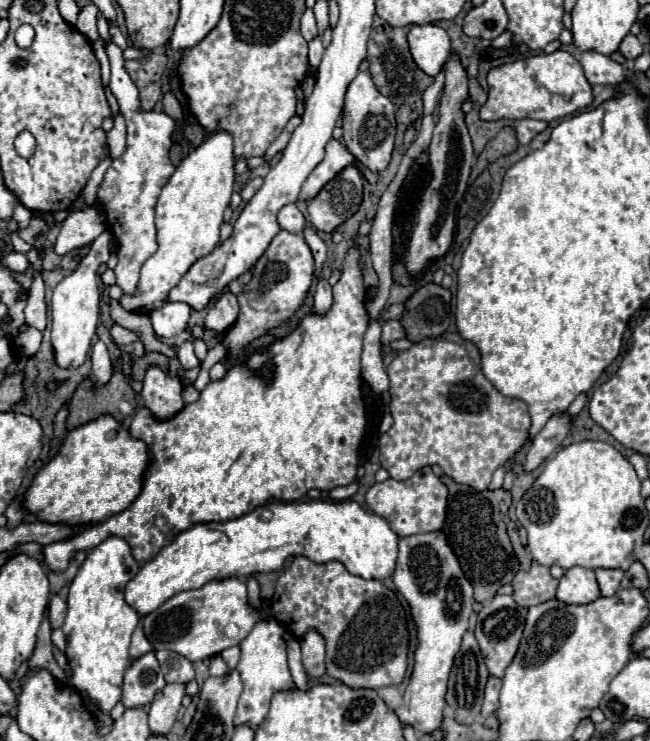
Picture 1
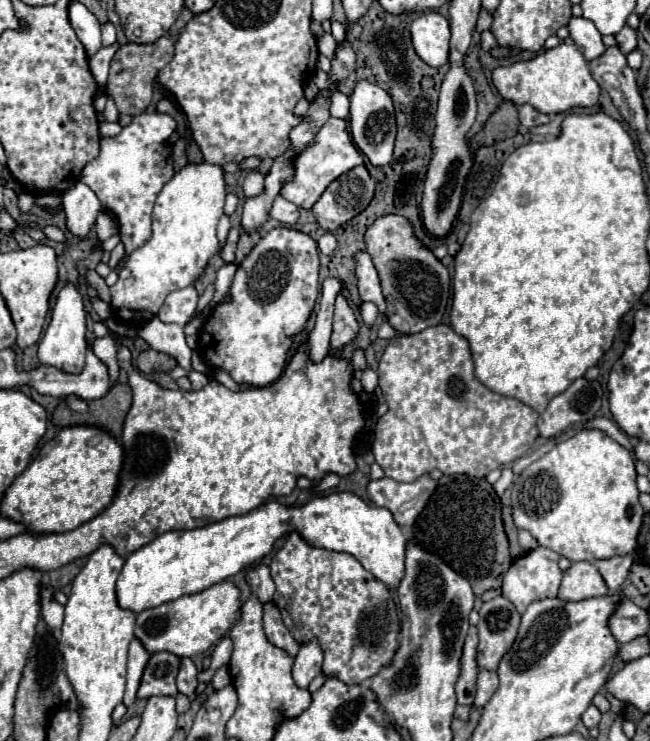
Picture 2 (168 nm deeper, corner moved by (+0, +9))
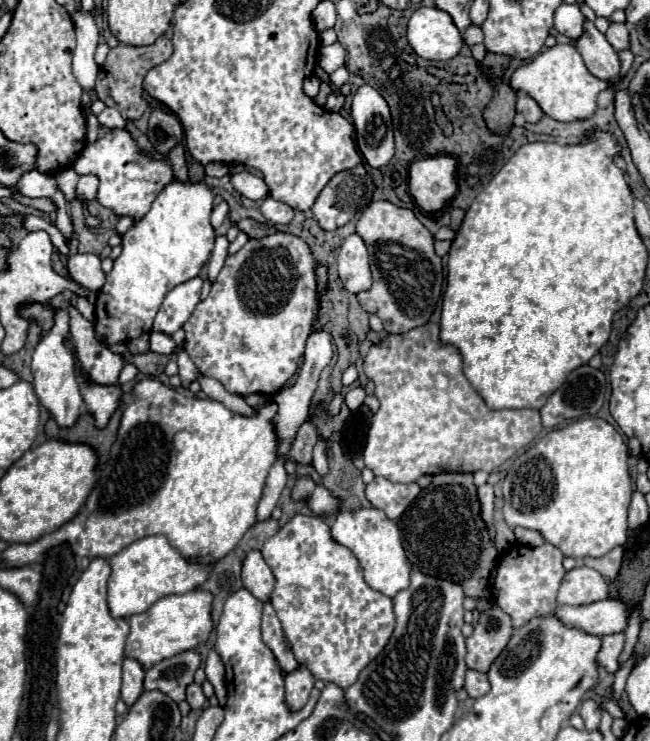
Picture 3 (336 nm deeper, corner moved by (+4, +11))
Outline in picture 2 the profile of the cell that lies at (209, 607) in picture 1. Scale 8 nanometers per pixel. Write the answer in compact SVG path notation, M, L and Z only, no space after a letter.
M224 580L202 592L186 594L178 600L170 600L136 614L136 638L150 654L160 650L172 652L176 656L194 656L200 652L208 652L220 638L230 632L234 622L238 622L238 618L242 616L240 608L242 602L238 586L234 582Z

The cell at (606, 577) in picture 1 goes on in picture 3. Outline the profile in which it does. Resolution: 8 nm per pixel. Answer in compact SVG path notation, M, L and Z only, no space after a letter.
M622 546L610 550L606 556L600 556L600 558L584 558L582 560L586 566L598 570L602 576L614 580L618 576L618 570L620 570L620 564L622 564Z

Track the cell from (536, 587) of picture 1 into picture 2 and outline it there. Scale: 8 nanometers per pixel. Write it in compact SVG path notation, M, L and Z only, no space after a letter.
M536 548L512 562L504 574L502 594L522 614L530 602L554 598L562 580L558 554L550 548Z

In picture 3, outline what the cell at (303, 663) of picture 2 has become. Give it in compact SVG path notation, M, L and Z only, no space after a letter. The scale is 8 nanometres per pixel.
M300 666L296 672L286 674L286 704L292 712L298 712L314 688L314 676L306 666Z

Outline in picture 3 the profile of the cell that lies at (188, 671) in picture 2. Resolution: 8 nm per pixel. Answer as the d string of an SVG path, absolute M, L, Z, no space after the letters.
M190 684L186 688L186 702L192 706L192 710L200 710L206 702L206 696L202 694L202 688L198 684Z

